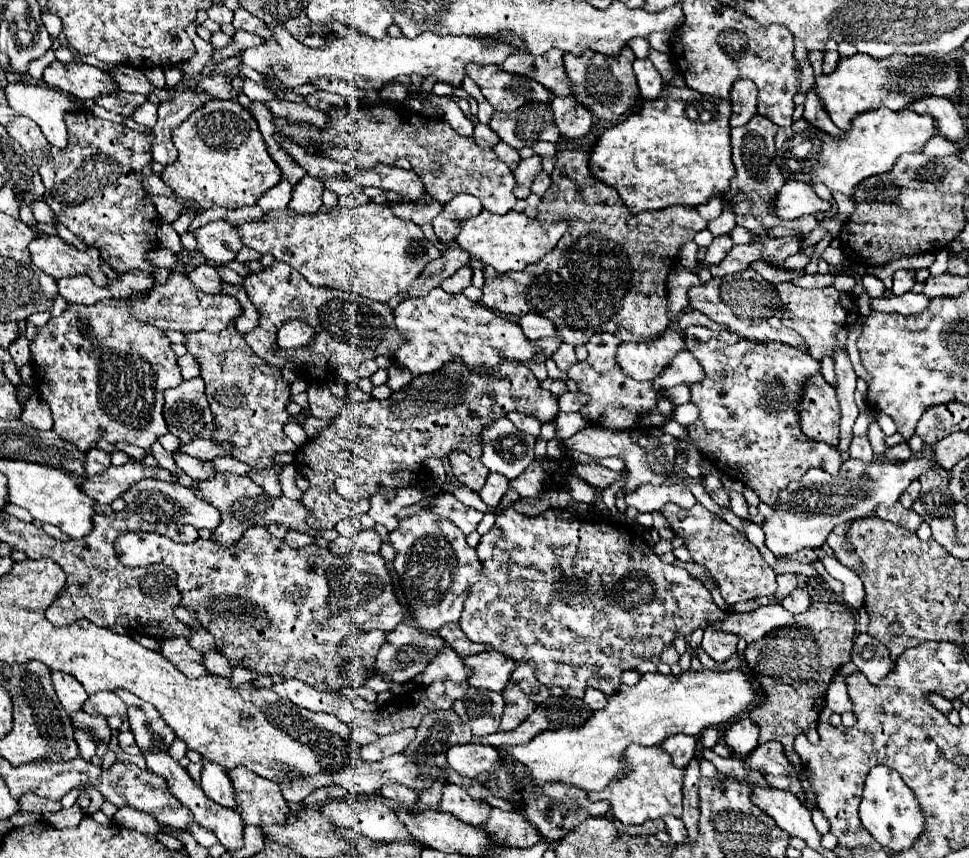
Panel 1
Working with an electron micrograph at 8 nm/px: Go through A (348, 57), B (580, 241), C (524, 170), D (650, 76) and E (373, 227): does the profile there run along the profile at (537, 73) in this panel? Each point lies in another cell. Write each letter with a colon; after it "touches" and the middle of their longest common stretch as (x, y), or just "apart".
A: touches (508, 56)
B: apart
C: apart
D: apart
E: apart

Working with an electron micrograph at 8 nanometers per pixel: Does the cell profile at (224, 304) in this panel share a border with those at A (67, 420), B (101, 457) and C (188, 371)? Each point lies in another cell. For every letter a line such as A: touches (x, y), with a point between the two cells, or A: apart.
A: touches (139, 320)
B: apart
C: apart

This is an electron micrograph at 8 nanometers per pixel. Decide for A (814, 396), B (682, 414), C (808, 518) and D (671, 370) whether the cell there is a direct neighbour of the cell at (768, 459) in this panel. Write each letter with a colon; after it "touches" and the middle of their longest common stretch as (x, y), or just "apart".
A: touches (799, 417)
B: touches (698, 413)
C: touches (804, 475)
D: touches (700, 366)

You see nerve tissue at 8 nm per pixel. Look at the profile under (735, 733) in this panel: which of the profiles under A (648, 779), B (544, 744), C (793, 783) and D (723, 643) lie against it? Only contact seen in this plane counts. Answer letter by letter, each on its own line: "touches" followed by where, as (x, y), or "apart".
A: apart
B: touches (734, 720)
C: touches (751, 752)
D: apart

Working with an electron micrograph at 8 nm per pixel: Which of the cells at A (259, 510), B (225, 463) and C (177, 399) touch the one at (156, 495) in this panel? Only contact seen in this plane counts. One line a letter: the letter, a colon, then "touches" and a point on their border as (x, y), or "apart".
A: touches (210, 504)
B: apart
C: apart

